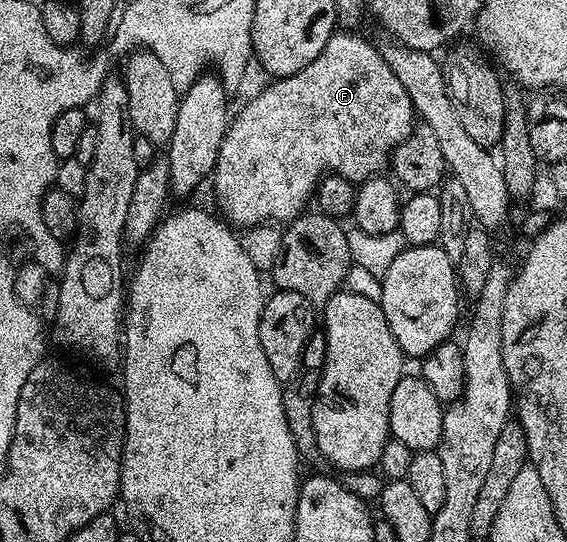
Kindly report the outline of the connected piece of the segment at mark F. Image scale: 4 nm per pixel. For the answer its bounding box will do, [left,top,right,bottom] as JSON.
[211,30,415,226]

